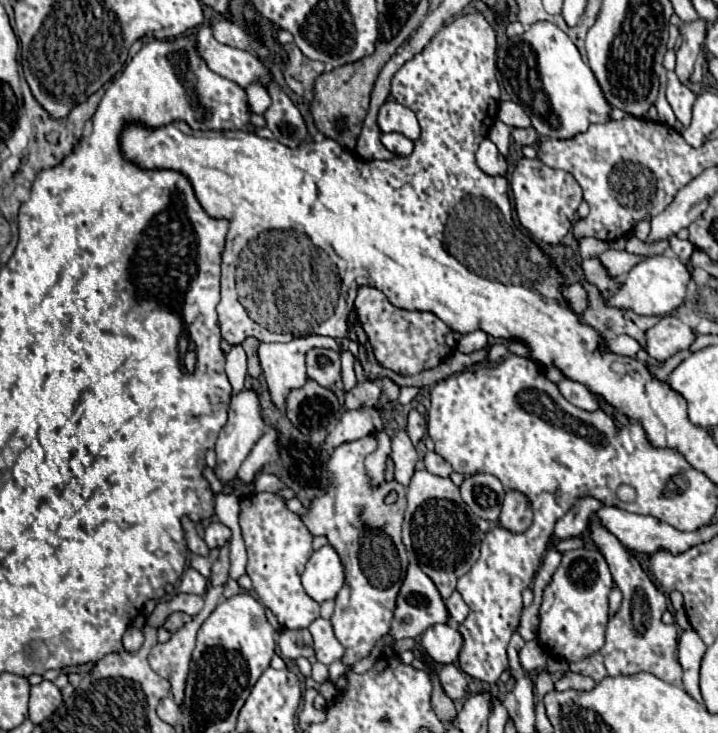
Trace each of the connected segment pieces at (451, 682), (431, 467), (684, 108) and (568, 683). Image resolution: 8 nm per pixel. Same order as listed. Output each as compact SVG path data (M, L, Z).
M454 664L442 666L442 670L440 670L438 676L440 676L440 682L442 682L444 692L446 692L454 702L468 696L468 682L466 682L464 674L462 674Z
M426 452L424 464L426 464L426 470L436 476L450 476L452 472L452 466L444 458L440 458L436 452Z
M666 72L666 100L668 104L672 106L676 118L688 126L690 124L690 114L692 114L692 106L696 102L696 94L686 86L682 84L674 72Z
M568 672L564 676L560 676L556 680L556 688L558 690L568 690L568 688L574 688L574 690L582 690L582 692L588 692L592 690L596 684L592 678L586 678L586 676L580 676L580 674L574 674L574 672Z

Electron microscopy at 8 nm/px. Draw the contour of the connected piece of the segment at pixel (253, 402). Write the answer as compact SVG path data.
M242 390L238 394L232 394L232 402L230 402L230 410L228 410L228 422L222 428L218 442L216 442L216 456L218 456L216 476L222 482L230 482L232 478L236 478L240 464L244 462L244 458L252 450L252 446L258 442L262 432L264 432L264 420L262 420L262 408L260 408L258 394L254 390Z

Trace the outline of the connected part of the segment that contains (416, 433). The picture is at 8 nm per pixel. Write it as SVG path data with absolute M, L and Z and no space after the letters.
M412 408L410 414L408 414L408 426L406 426L406 432L412 440L412 444L418 444L426 432L426 418L416 410Z

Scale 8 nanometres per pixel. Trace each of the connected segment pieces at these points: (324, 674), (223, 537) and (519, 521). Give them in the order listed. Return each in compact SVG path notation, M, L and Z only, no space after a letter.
M316 662L316 664L312 666L312 678L314 678L318 684L322 684L322 682L328 682L328 680L330 680L328 666L326 666L326 664L322 664L322 662Z
M212 520L212 522L206 526L206 536L204 536L204 540L206 540L208 548L222 548L222 546L228 544L230 536L232 536L232 532L230 532L228 526L224 526L224 524L218 522L218 520Z
M506 492L506 500L502 506L502 514L500 514L500 522L498 522L504 530L510 530L512 534L520 534L526 532L532 524L532 508L526 500L524 494L520 492Z

